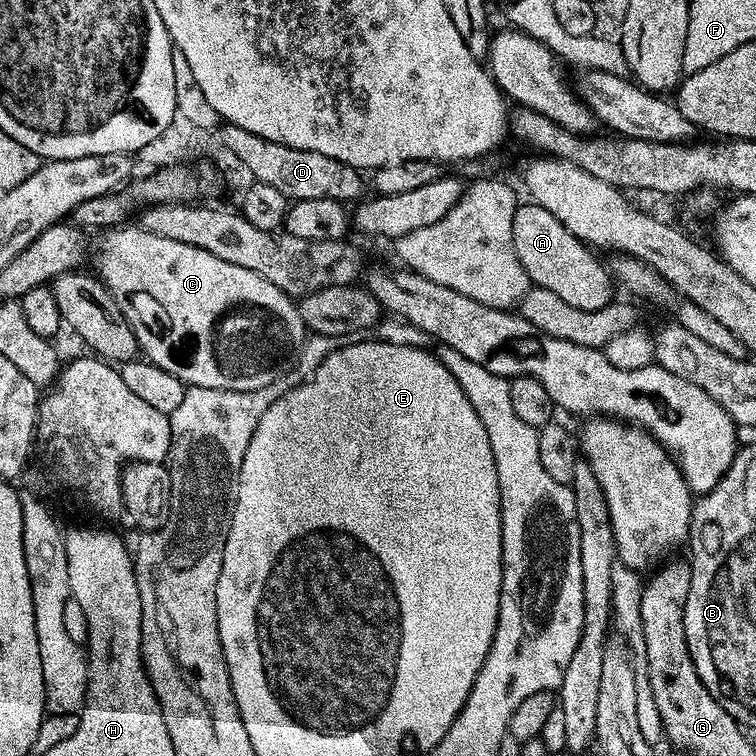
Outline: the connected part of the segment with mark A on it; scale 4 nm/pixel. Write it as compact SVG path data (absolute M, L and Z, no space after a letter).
M531 202L521 203L514 214L512 241L516 257L522 262L529 281L535 287L554 290L554 294L558 294L558 298L562 298L562 302L570 302L570 306L578 306L578 310L598 310L602 306L613 303L614 277L611 271L605 265L603 268L599 258L596 257L599 255L583 240L570 234L570 230L566 230L566 226L562 226L562 222L558 222L558 218L554 218L554 214L550 214L550 210Z

